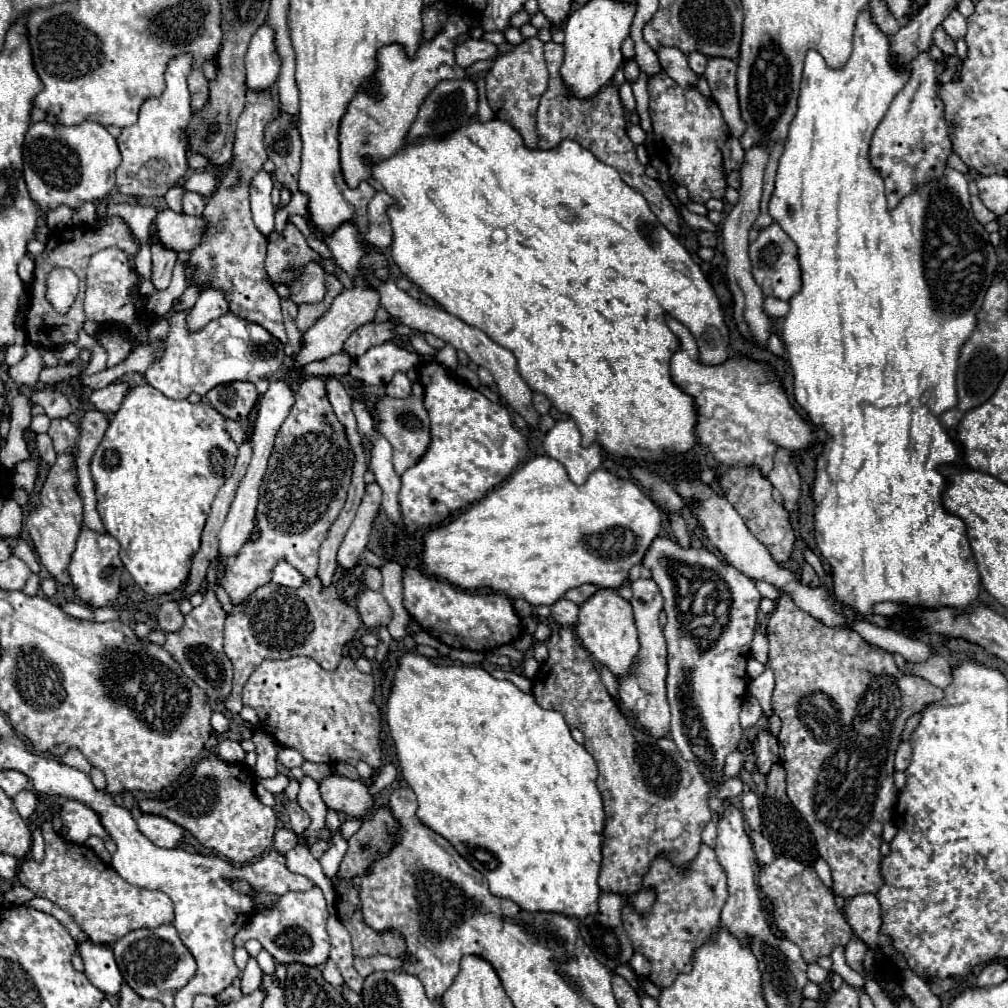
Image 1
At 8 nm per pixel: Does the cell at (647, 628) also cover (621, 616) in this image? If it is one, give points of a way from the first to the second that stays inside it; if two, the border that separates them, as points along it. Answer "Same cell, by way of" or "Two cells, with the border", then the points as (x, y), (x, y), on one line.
Two cells, with the border (618, 678), (628, 675), (629, 667), (632, 666), (633, 659), (637, 656), (640, 647), (630, 600)

